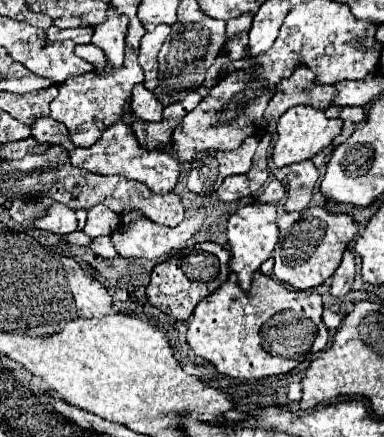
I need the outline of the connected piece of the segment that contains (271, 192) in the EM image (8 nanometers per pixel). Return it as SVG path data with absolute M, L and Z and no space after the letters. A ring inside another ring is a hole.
M272 180L268 186L266 186L266 190L260 194L260 198L258 198L258 202L272 202L272 204L276 204L276 202L280 202L280 198L284 196L284 186L278 182L278 180Z

